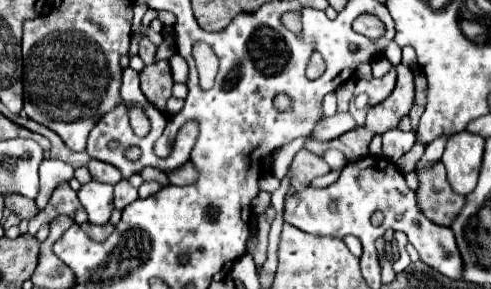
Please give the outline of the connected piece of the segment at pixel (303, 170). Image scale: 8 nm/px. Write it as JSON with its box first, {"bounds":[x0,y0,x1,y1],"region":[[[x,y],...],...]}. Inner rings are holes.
{"bounds":[291,149,331,191],"region":[[[301,149],[295,157],[293,157],[293,165],[291,165],[291,183],[297,191],[305,189],[315,177],[319,175],[327,175],[331,169],[329,165],[317,157],[315,153]]]}

